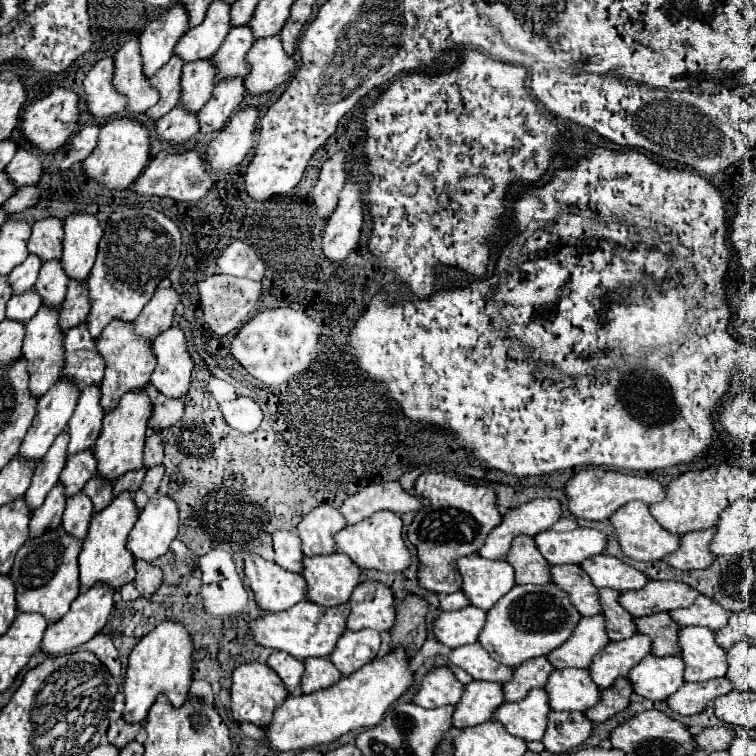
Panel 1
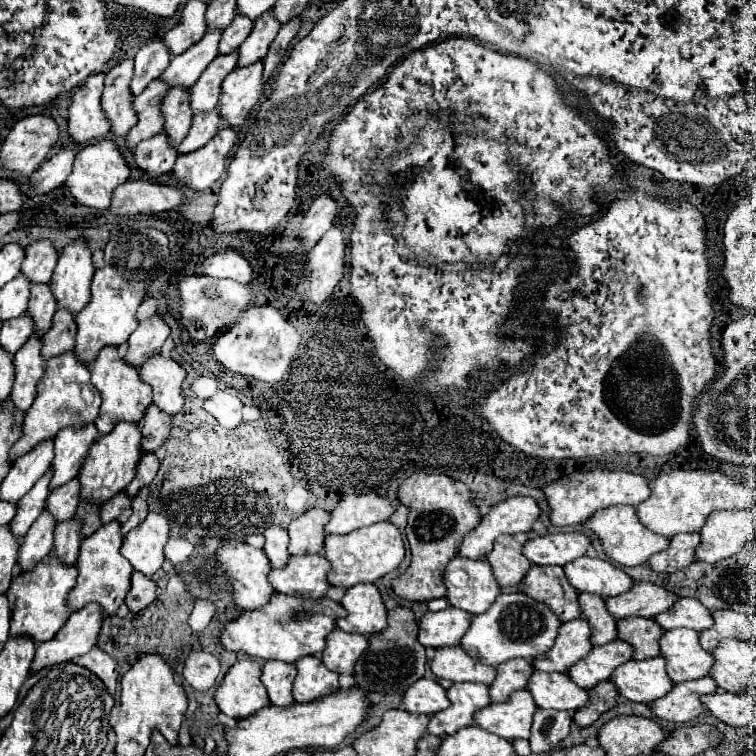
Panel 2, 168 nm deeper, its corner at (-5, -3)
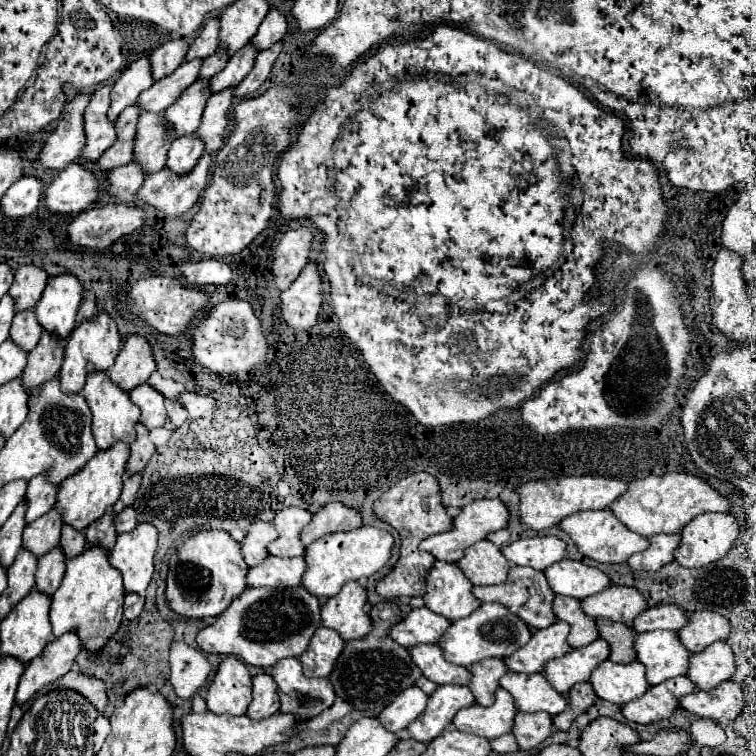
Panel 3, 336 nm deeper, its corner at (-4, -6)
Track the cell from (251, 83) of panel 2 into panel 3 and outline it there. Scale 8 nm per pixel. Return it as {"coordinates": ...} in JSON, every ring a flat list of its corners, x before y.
{"coordinates":[[227,87,225,91,213,93,209,97,201,127,197,129,197,135,205,139,205,151,217,153,227,139,225,135,233,131,233,117,229,115,231,105,233,105,233,87]]}

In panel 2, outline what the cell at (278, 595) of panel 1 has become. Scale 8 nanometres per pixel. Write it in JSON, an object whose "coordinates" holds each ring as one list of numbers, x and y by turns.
{"coordinates":[[222,540,216,554,212,556,210,562,206,562,198,572,198,580,204,580,204,582,214,582,216,580,216,574,222,574,228,584,230,584,230,594,232,594,232,600,234,600,234,606,240,608,240,610,254,610,254,608,262,608,270,596,272,596,272,588,270,588,270,582,268,582,268,572,270,572,270,562,268,558,264,556,262,550,250,546,250,544,244,544,244,542,236,542,236,540]]}

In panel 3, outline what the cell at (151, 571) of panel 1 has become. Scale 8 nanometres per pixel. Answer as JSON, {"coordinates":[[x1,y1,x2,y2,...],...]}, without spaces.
{"coordinates":[[127,593,125,595,125,619,135,619,141,615,143,611,143,605,145,605,145,599,137,593]]}

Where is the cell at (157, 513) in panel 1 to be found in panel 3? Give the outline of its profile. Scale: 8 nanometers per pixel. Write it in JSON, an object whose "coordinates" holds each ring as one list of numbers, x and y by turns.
{"coordinates":[[139,523,135,531,121,533,109,553,113,567,121,571,127,593,143,593,153,577,159,531,151,523]]}

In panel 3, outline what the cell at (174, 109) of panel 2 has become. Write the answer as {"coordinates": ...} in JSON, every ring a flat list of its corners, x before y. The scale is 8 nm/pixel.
{"coordinates":[[145,111,137,125,135,161,145,163,147,173,155,173,167,163,167,151,175,139,175,131,167,127,161,113]]}

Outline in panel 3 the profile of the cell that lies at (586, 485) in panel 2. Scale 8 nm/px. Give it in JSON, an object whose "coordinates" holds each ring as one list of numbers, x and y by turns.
{"coordinates":[[581,475,581,477,557,477,549,481,529,481,523,487,519,487,521,495,521,523,529,529,541,531,559,525,565,517,585,511,585,509,607,509,613,501,617,501,625,491,629,489,627,481,621,479,609,479,609,477,593,477,593,475]]}

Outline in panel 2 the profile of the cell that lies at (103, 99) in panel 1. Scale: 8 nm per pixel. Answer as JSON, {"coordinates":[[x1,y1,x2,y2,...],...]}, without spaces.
{"coordinates":[[94,74,74,92,68,108,68,134,74,144,86,146,108,136,110,122,100,108,102,88,104,74]]}

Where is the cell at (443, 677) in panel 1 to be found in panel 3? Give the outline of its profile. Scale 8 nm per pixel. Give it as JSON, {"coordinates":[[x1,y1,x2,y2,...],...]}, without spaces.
{"coordinates":[[413,685,401,691,401,695,397,695,397,699,383,709,379,719,381,723,385,723,385,727,389,727,389,731,397,733,405,729,409,723,413,723,425,711,427,701,429,695,423,693,417,685]]}

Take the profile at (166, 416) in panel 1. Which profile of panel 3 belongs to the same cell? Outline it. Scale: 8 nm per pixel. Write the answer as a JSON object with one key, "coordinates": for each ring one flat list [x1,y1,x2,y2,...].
{"coordinates":[[137,423,135,431,137,431,137,437,135,437,135,441,129,445,129,449,131,449,131,457,129,457,129,461,127,461,127,471,129,471,129,473,139,473,139,471,143,471,143,467,149,463,149,459,151,459,153,453,155,453,155,445,153,445,151,439,149,439,149,429,145,429,141,423]]}

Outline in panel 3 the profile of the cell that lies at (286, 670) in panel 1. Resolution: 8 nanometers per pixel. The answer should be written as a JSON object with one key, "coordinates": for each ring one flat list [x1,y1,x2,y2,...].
{"coordinates":[[261,673,253,677,253,701,249,705,247,715,251,719,263,719,277,713,281,707,277,695,277,683,269,673]]}

